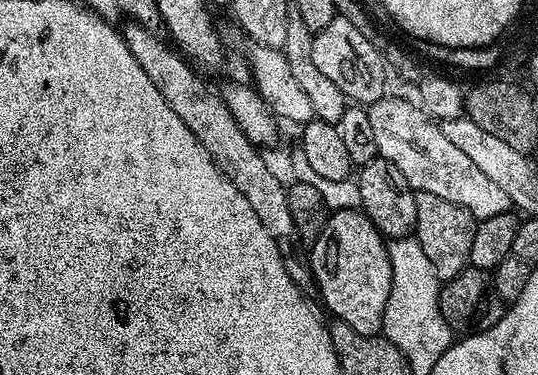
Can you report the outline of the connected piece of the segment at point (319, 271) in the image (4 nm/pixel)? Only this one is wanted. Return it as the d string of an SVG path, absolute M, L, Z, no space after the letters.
M360 208L330 212L317 241L312 242L311 272L316 288L321 288L325 305L336 320L347 323L359 335L378 336L383 323L383 311L391 295L391 259L386 238L371 223Z

